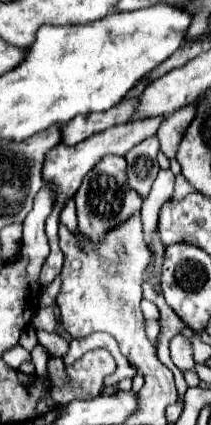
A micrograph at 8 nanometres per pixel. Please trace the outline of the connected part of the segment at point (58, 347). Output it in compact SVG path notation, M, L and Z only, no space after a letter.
M36 329L36 337L38 337L38 343L42 343L44 347L48 347L48 351L50 351L52 357L64 357L68 353L70 343L66 343L66 339L58 337L56 333L48 333L44 329Z

